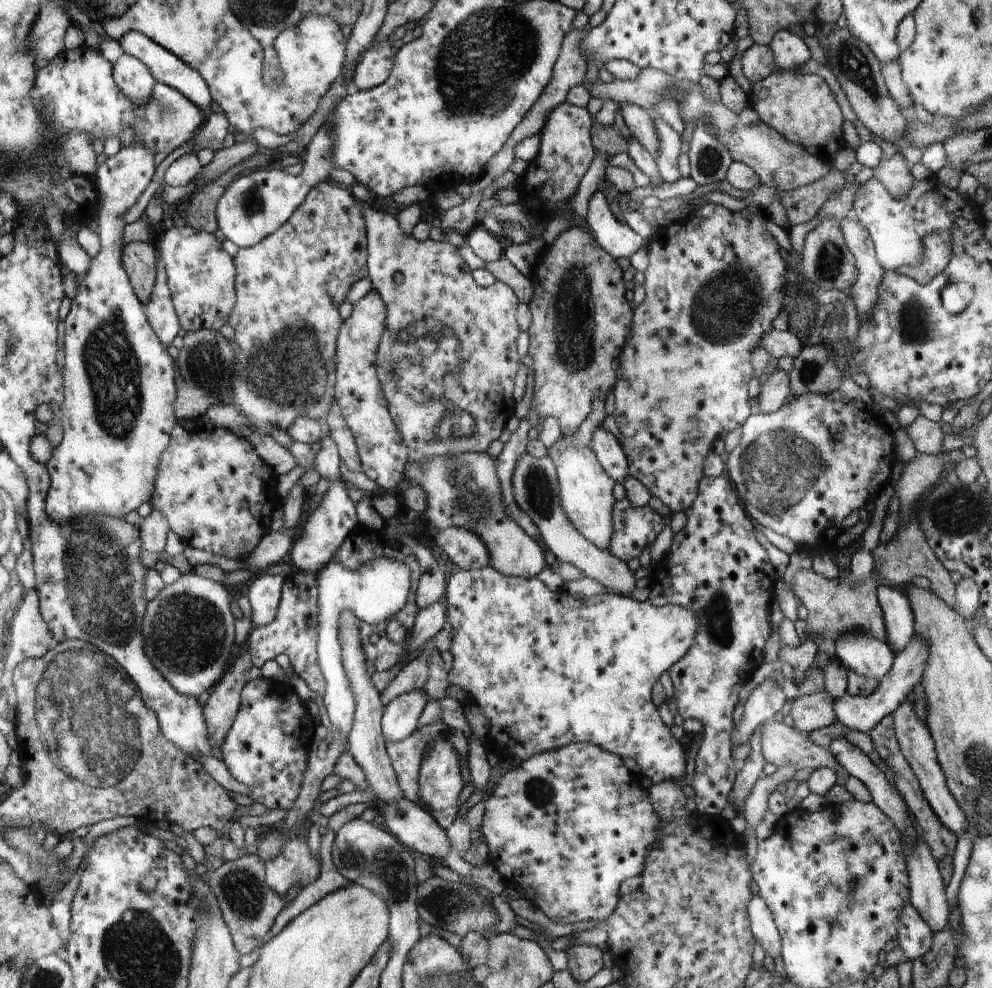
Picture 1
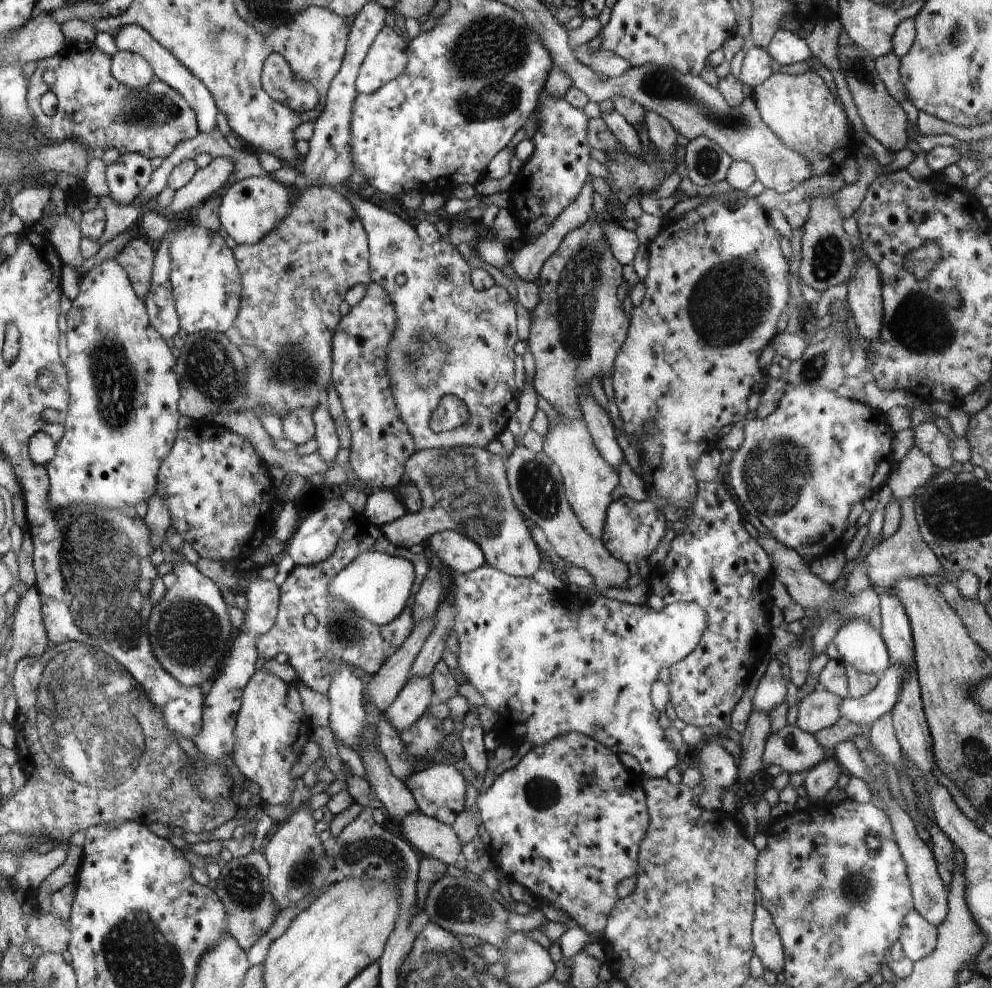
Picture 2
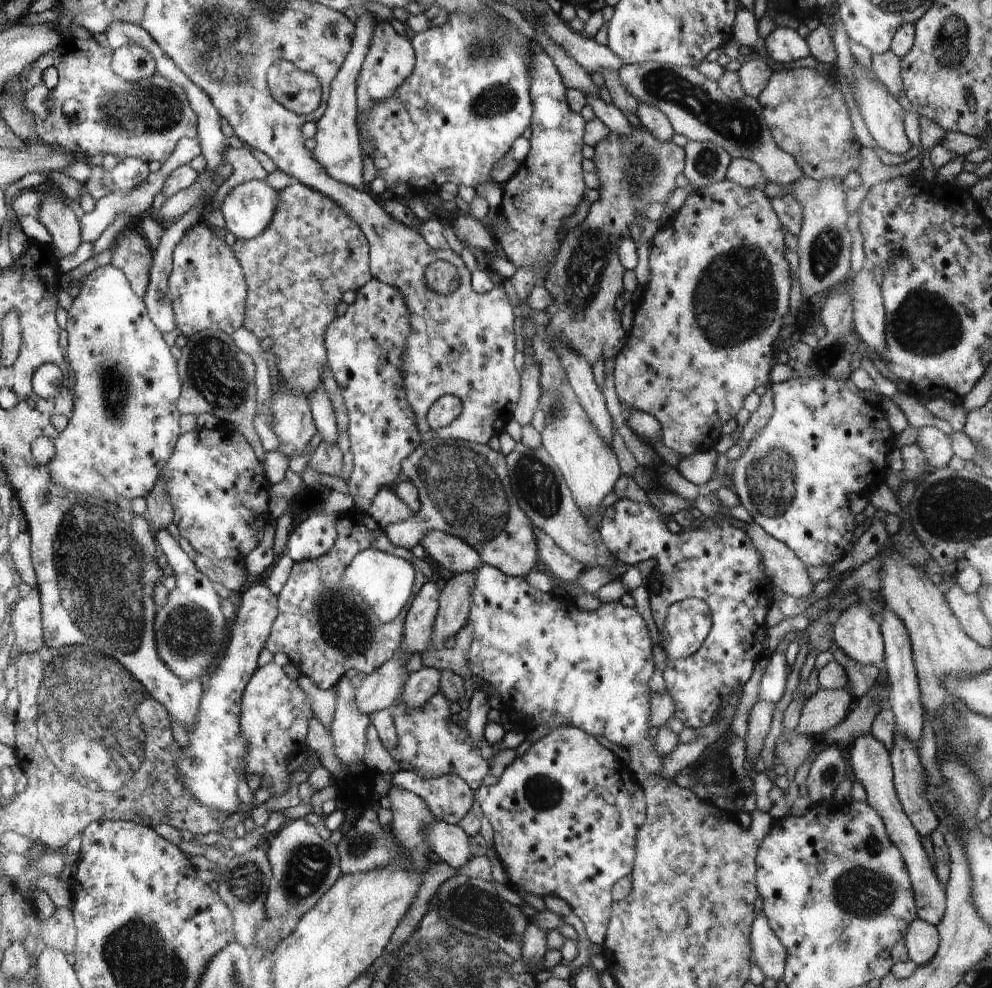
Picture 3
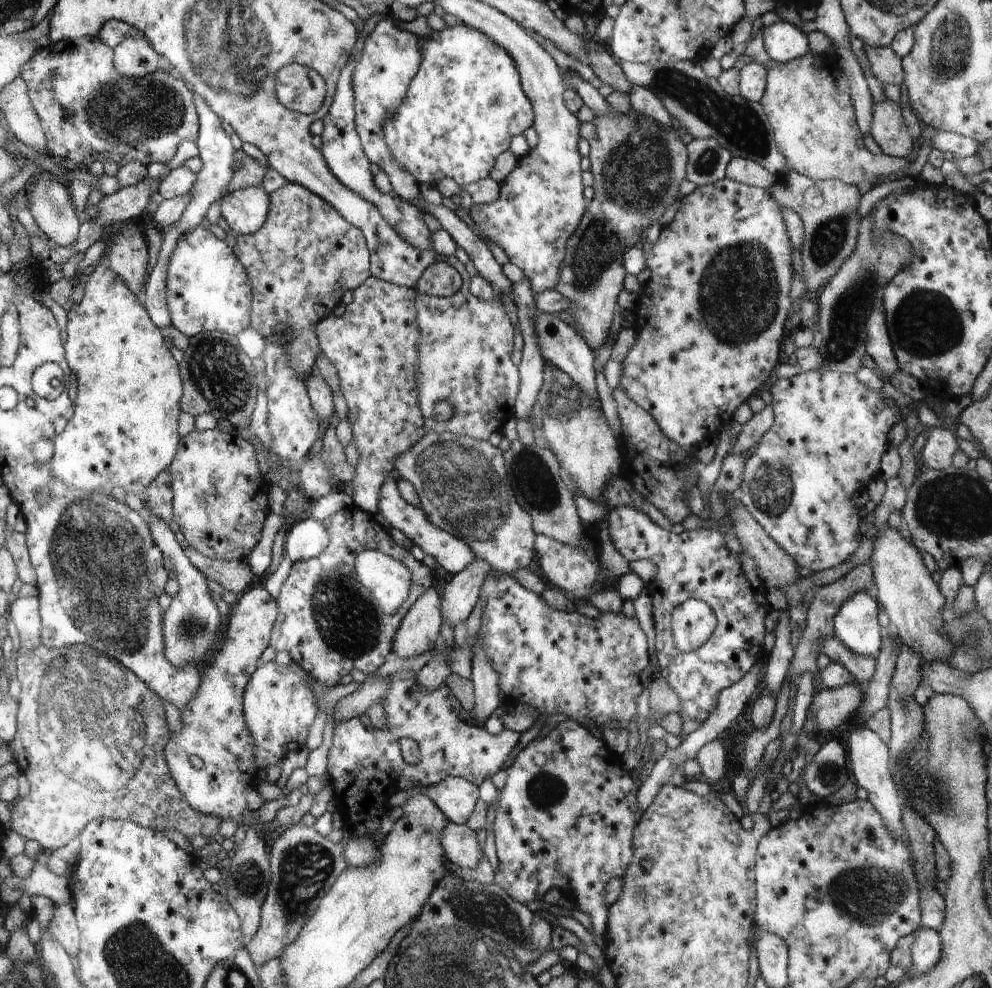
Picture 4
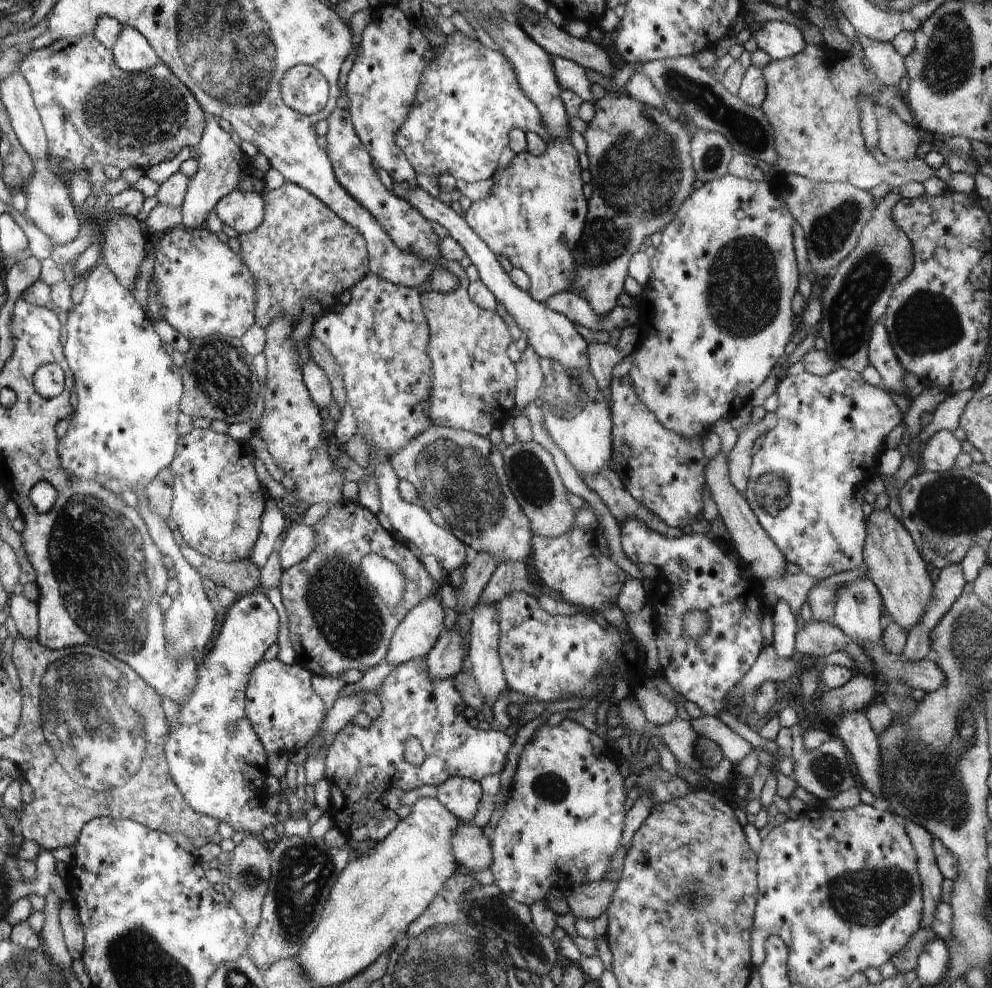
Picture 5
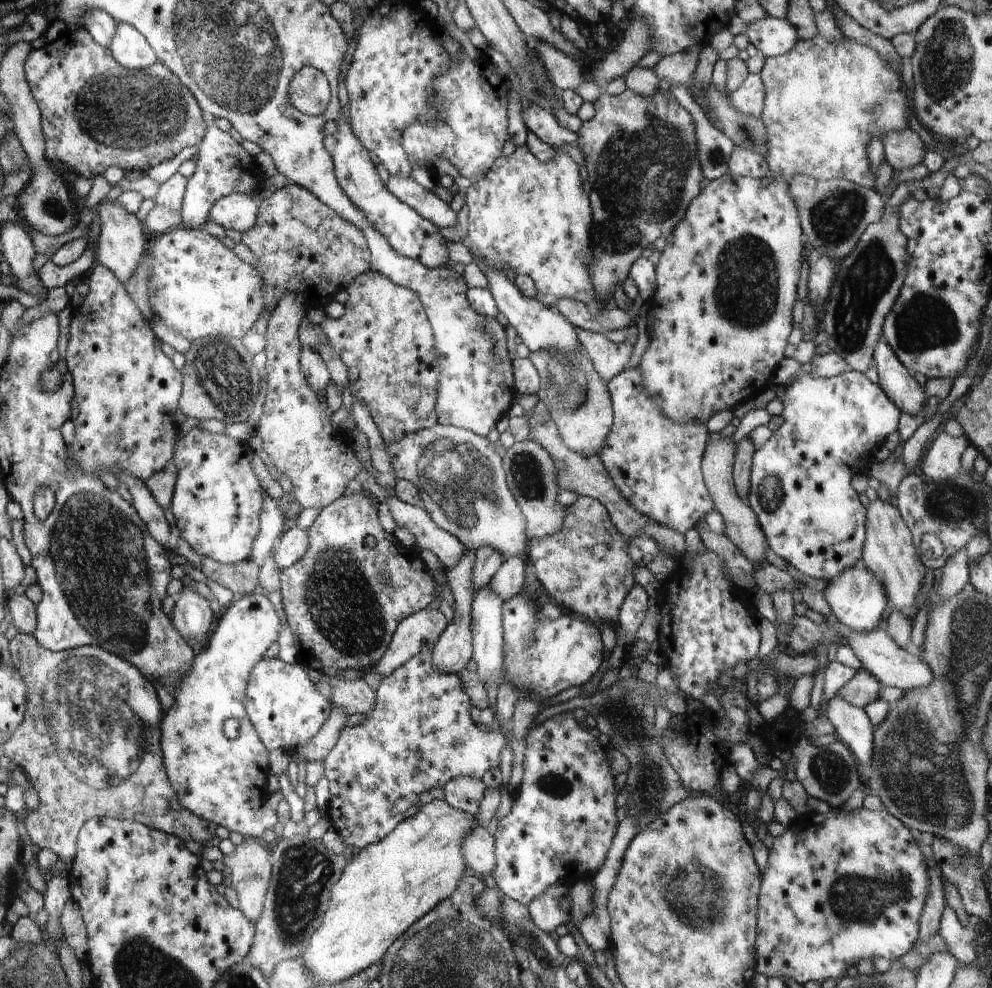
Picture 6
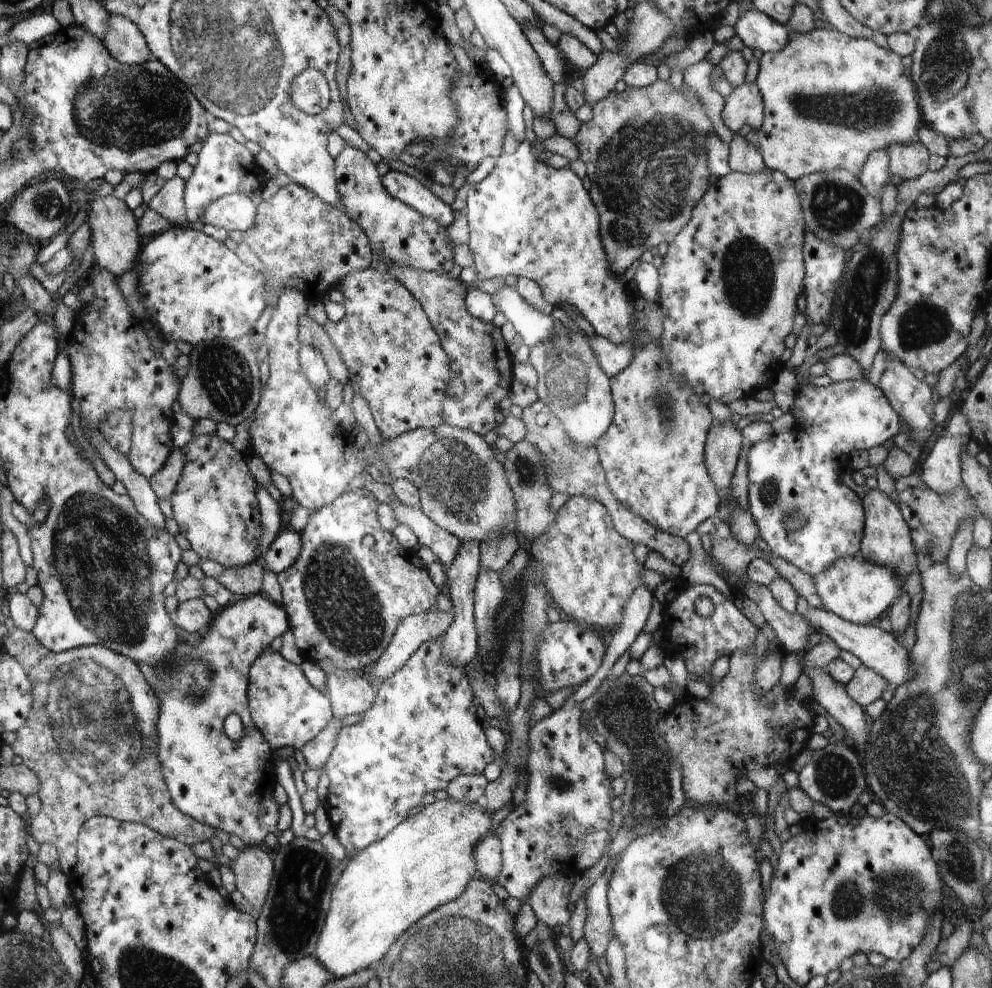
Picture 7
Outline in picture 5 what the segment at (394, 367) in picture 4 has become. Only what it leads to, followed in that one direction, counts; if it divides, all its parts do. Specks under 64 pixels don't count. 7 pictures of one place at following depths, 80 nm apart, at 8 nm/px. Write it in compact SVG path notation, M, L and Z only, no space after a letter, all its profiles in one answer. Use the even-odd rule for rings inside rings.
M436 268L426 284L416 288L394 285L392 282L369 274L360 280L355 287L347 291L349 304L337 313L328 313L313 323L312 336L332 354L332 358L340 366L343 384L346 390L347 404L352 408L356 422L357 433L360 434L368 447L369 459L366 466L366 476L358 482L358 497L356 502L376 515L382 510L382 499L379 497L379 484L376 481L374 466L376 454L390 458L432 426L430 400L434 384L432 364L426 349L428 347L428 324L421 310L420 294L424 290L450 292L456 290L458 278L456 274Z

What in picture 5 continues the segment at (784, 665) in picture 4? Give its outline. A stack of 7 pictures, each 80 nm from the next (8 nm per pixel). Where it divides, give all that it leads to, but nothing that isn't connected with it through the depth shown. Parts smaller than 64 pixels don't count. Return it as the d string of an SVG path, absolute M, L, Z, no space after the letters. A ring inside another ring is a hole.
M778 600L773 607L774 640L772 646L780 658L795 658L797 656L795 638L798 626L796 626L794 613L786 600Z

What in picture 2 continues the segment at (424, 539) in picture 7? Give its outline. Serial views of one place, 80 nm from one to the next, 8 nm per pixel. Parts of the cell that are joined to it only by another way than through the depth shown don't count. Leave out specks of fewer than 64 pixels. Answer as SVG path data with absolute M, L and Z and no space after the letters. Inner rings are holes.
M374 490L367 495L364 514L369 522L381 528L408 513L395 490ZM450 529L431 535L429 547L446 566L460 574L472 572L487 562L475 541Z

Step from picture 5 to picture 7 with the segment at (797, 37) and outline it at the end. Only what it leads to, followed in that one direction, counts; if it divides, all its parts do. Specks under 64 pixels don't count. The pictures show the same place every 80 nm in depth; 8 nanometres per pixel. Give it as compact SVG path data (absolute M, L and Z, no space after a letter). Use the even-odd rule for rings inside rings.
M758 9L742 12L735 26L735 34L748 48L759 48L764 53L778 52L788 44L787 26L772 20Z

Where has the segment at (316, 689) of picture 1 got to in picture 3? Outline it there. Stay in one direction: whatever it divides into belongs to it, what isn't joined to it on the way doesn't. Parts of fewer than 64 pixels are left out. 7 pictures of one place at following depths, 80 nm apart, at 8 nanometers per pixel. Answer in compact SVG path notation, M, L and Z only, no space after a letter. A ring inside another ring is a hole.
M356 506L335 518L335 529L335 541L328 552L312 561L294 563L286 583L277 594L279 614L267 642L272 654L284 652L300 674L324 690L336 686L348 670L356 670L366 676L378 670L393 657L403 637L406 610L400 611L394 620L382 622L374 615L366 598L358 594L358 582L352 582L350 586L342 580L352 556L368 548L368 539L373 549L403 558L414 567L416 590L432 578L431 564L427 559L419 559L411 550L390 542L385 529Z

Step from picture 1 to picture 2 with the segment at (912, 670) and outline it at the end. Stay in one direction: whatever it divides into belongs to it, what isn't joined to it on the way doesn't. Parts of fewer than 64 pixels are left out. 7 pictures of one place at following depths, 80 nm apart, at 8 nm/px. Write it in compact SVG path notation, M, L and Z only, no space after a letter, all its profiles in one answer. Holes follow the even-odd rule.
M894 665L886 667L878 675L877 685L868 694L857 699L848 696L840 701L841 716L850 722L870 727L882 714L891 712L894 708L902 677L901 667Z

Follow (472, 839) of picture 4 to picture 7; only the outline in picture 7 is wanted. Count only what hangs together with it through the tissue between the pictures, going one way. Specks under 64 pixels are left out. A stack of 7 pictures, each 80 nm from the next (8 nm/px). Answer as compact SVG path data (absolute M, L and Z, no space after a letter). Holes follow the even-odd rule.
M492 834L479 841L475 848L475 861L478 865L475 877L496 882L503 868L502 841L499 837Z

